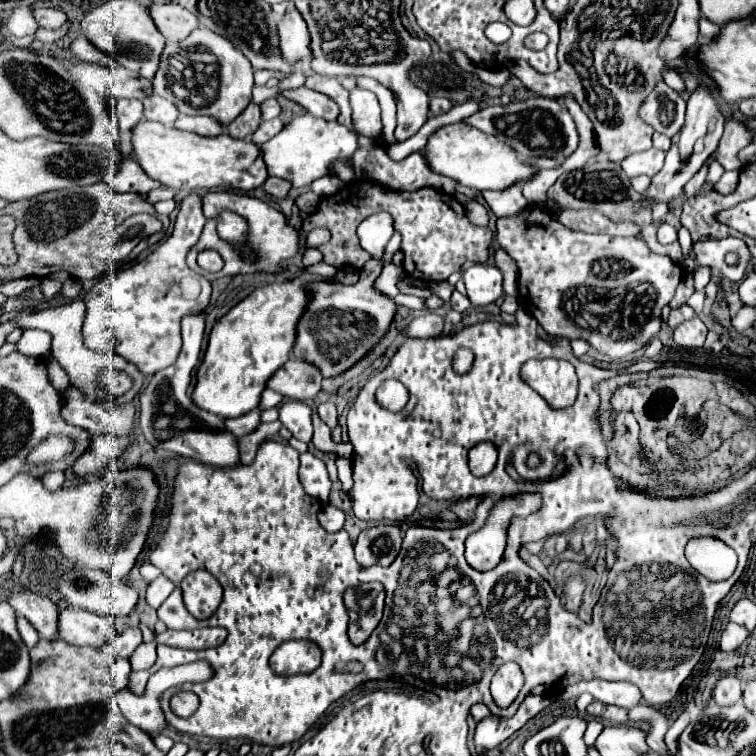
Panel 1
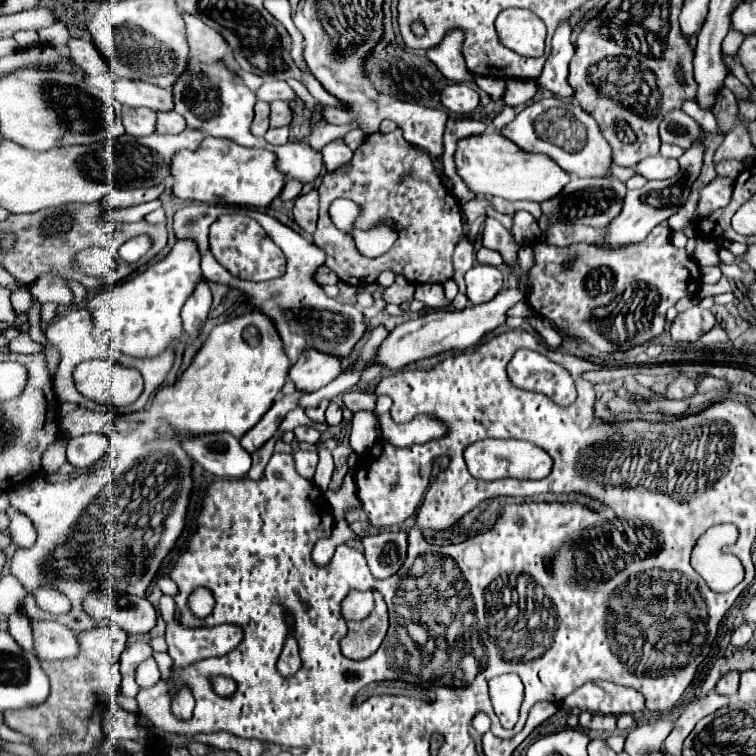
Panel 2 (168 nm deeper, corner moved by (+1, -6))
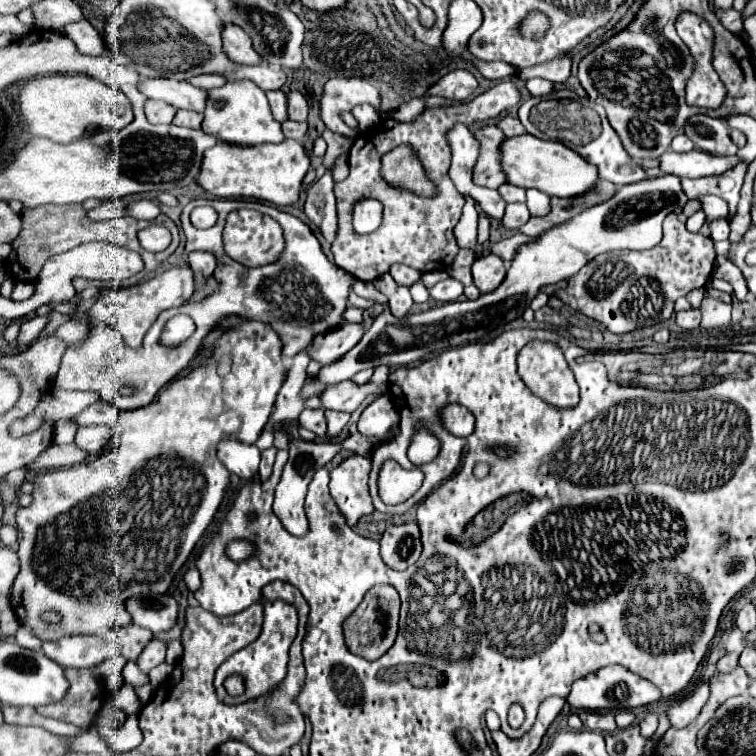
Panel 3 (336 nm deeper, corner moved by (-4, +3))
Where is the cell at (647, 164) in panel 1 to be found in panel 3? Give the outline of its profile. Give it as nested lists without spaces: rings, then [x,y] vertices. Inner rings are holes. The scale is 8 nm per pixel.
[[[692,149],[688,153],[676,153],[676,151],[666,151],[660,155],[660,169],[664,173],[672,173],[676,177],[708,177],[708,175],[718,175],[738,163],[738,157],[714,157],[708,155],[706,151]]]

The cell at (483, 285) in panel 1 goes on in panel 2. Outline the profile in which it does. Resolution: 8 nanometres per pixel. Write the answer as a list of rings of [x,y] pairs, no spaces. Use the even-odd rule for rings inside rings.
[[[477,264],[465,274],[467,282],[467,298],[471,304],[483,304],[489,302],[501,288],[503,288],[503,276],[495,266],[483,266]]]

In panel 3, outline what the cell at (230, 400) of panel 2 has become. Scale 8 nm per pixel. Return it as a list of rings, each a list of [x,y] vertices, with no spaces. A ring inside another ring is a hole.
[[[242,321],[242,323],[226,329],[224,335],[212,343],[208,353],[210,355],[204,357],[204,361],[200,365],[192,367],[188,373],[180,373],[178,377],[174,377],[168,383],[168,389],[158,393],[158,401],[154,401],[146,407],[140,407],[134,411],[120,411],[102,399],[92,403],[86,411],[82,411],[76,417],[76,423],[78,425],[94,425],[96,423],[96,425],[114,427],[112,431],[116,431],[120,435],[120,447],[116,447],[110,453],[104,453],[102,457],[96,457],[94,461],[80,463],[74,467],[66,467],[66,469],[48,471],[44,475],[34,477],[34,481],[32,481],[34,483],[34,491],[32,491],[34,499],[32,499],[30,507],[18,509],[18,513],[16,513],[16,523],[18,523],[18,531],[20,531],[20,547],[18,547],[20,573],[14,581],[10,599],[12,599],[12,609],[14,609],[16,617],[20,619],[20,623],[28,625],[42,641],[54,641],[54,639],[64,637],[64,635],[100,635],[108,629],[128,625],[130,615],[126,613],[126,607],[124,607],[126,597],[132,597],[132,595],[144,593],[144,591],[168,591],[172,579],[176,577],[176,573],[180,571],[180,567],[184,565],[188,555],[192,553],[196,541],[202,537],[202,533],[206,531],[206,527],[214,519],[214,513],[218,511],[222,497],[224,497],[224,491],[226,491],[228,481],[230,481],[228,479],[230,473],[224,469],[224,465],[216,457],[216,443],[220,439],[236,439],[242,443],[254,443],[258,439],[260,431],[268,423],[276,395],[278,395],[278,391],[286,379],[286,367],[282,363],[282,343],[280,343],[278,333],[270,325],[260,323],[260,321]],[[46,611],[60,613],[62,621],[56,623],[54,627],[36,627],[36,623],[42,621],[42,615]]]

